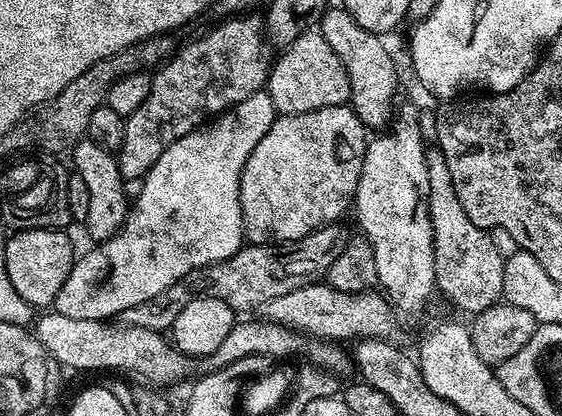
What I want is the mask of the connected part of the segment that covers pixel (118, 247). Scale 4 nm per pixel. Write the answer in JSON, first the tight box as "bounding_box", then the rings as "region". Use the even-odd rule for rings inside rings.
{"bounding_box":[57,89,275,321],"region":[[[263,89],[164,149],[156,165],[152,165],[142,180],[140,193],[133,196],[124,225],[113,239],[101,240],[87,255],[79,254],[75,258],[68,281],[64,281],[62,292],[58,294],[57,311],[64,317],[110,321],[121,316],[123,311],[148,301],[148,297],[164,293],[168,285],[176,285],[176,281],[187,278],[194,271],[235,255],[244,245],[240,209],[242,170],[252,149],[256,149],[260,137],[268,133],[275,118],[272,97]]]}

